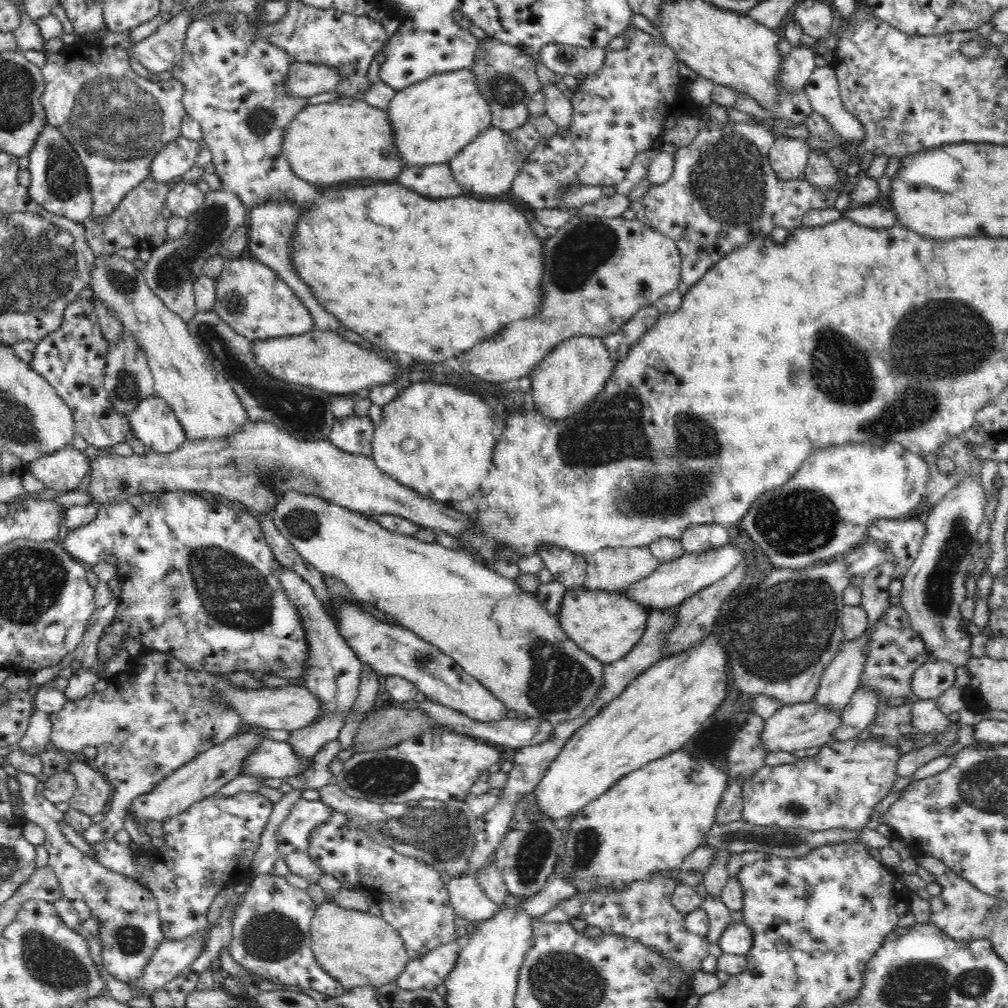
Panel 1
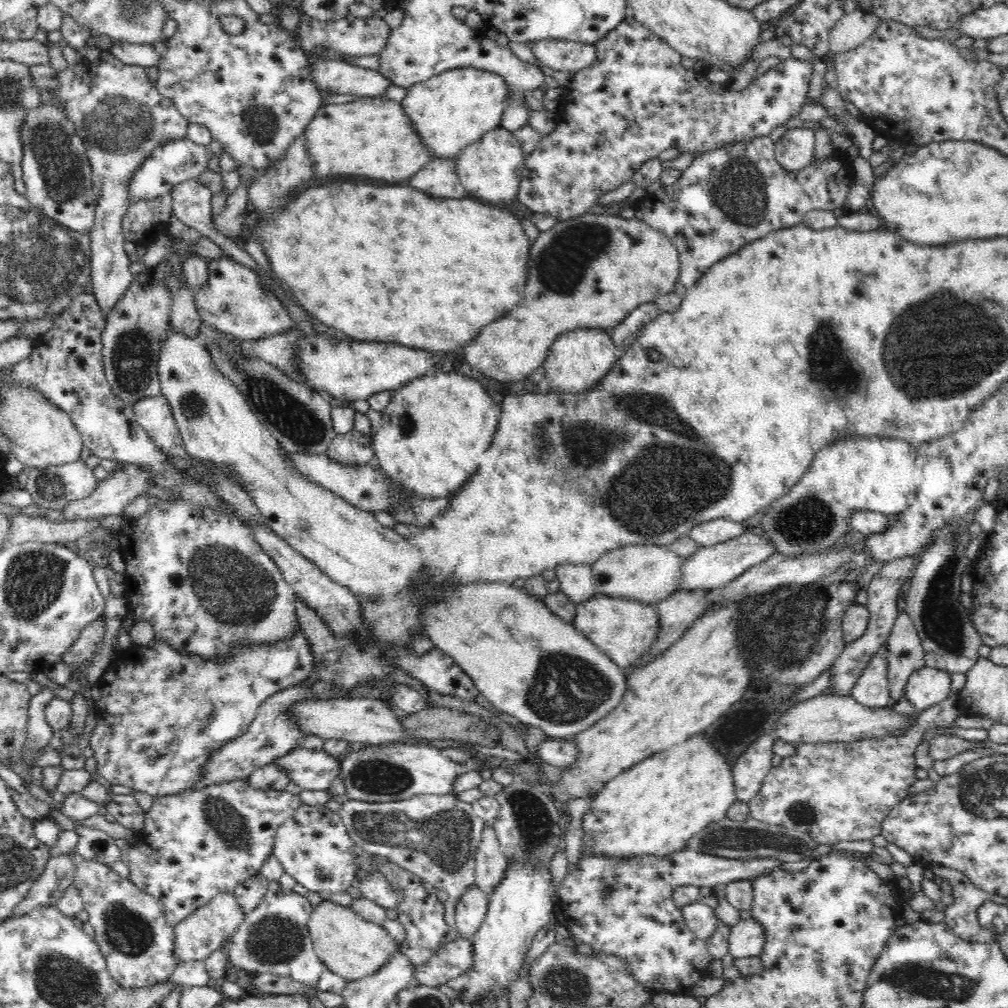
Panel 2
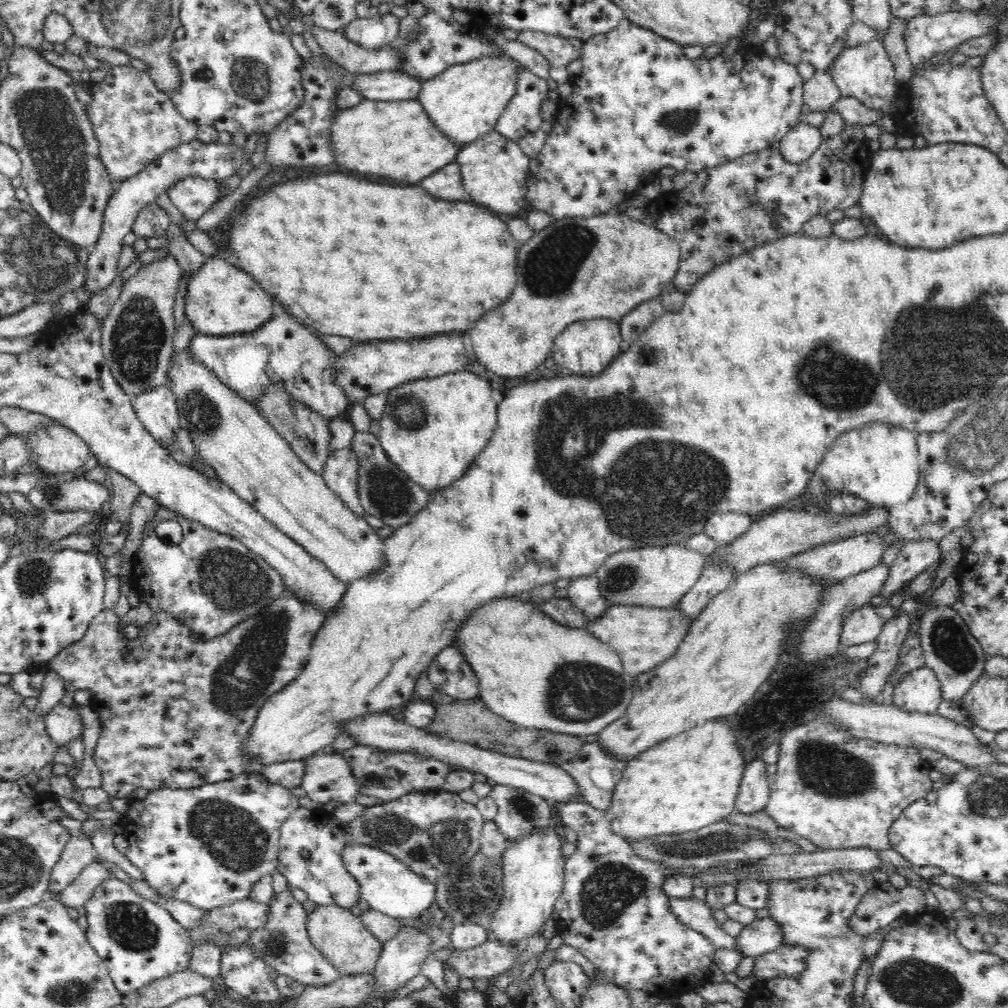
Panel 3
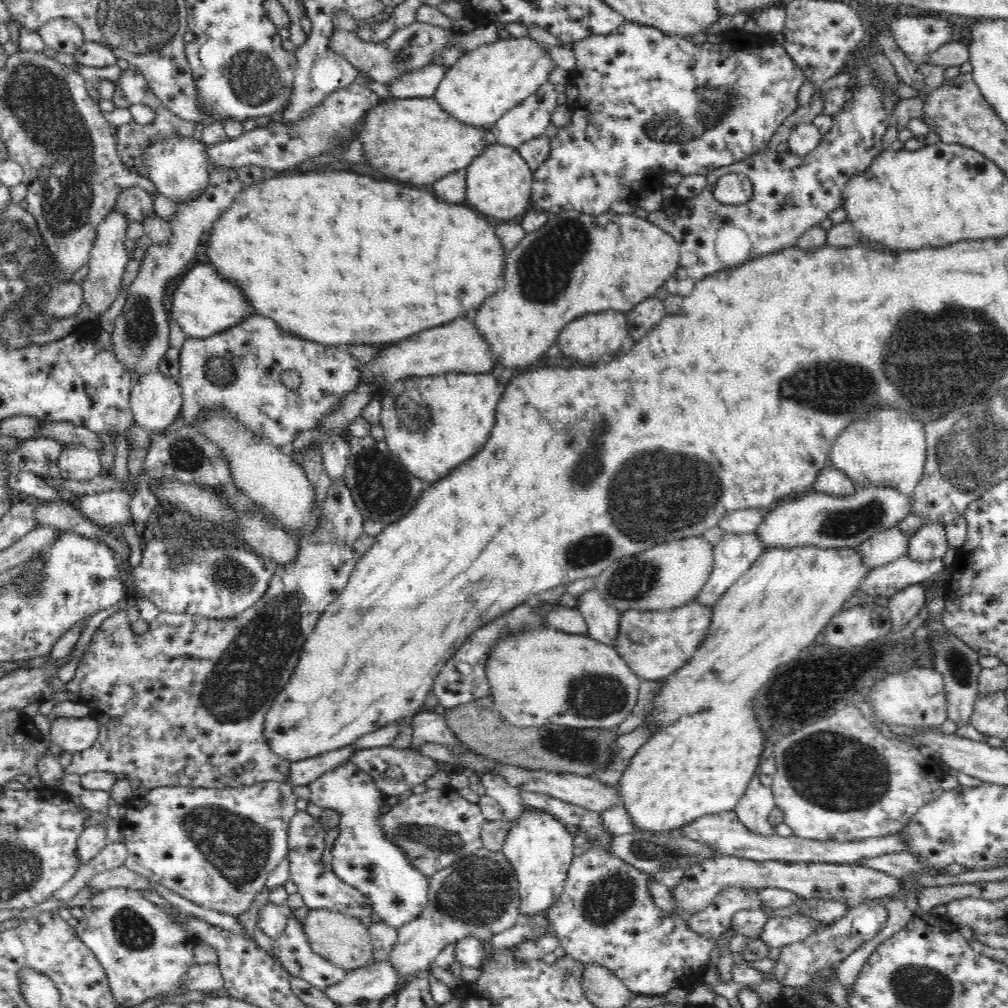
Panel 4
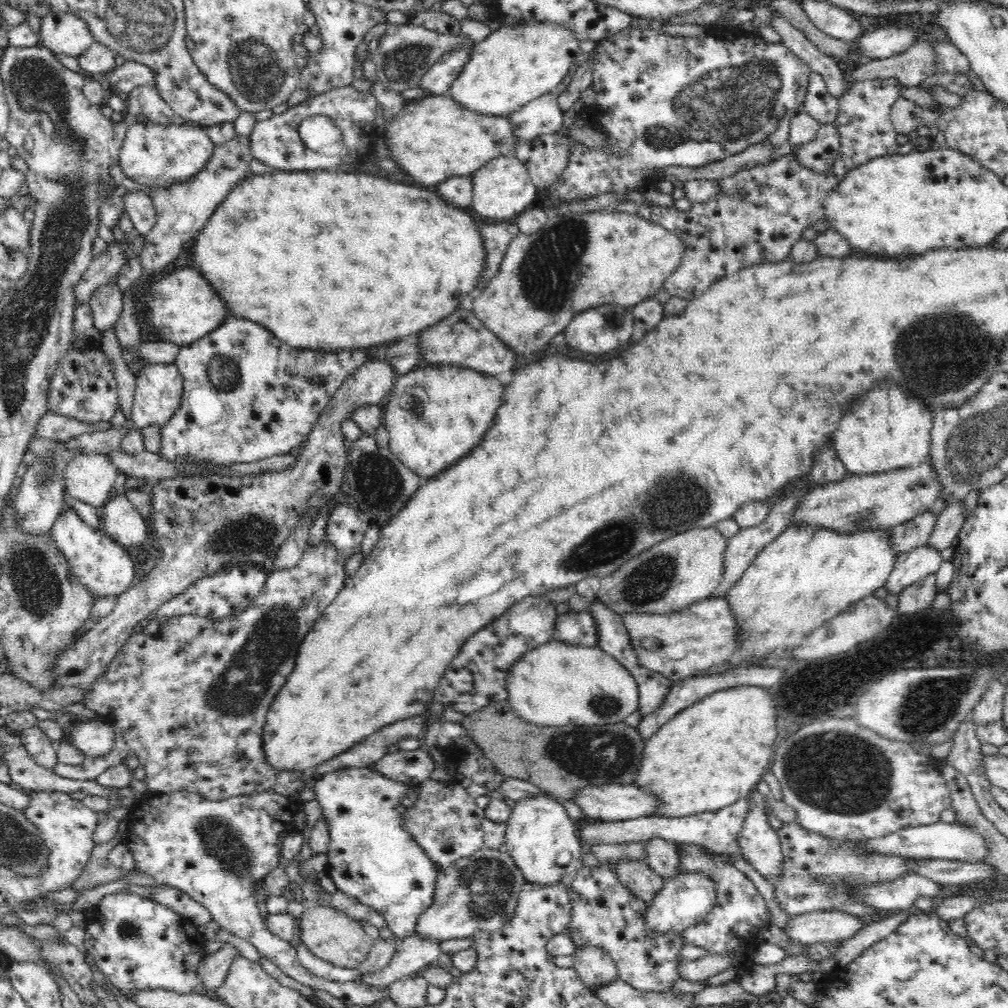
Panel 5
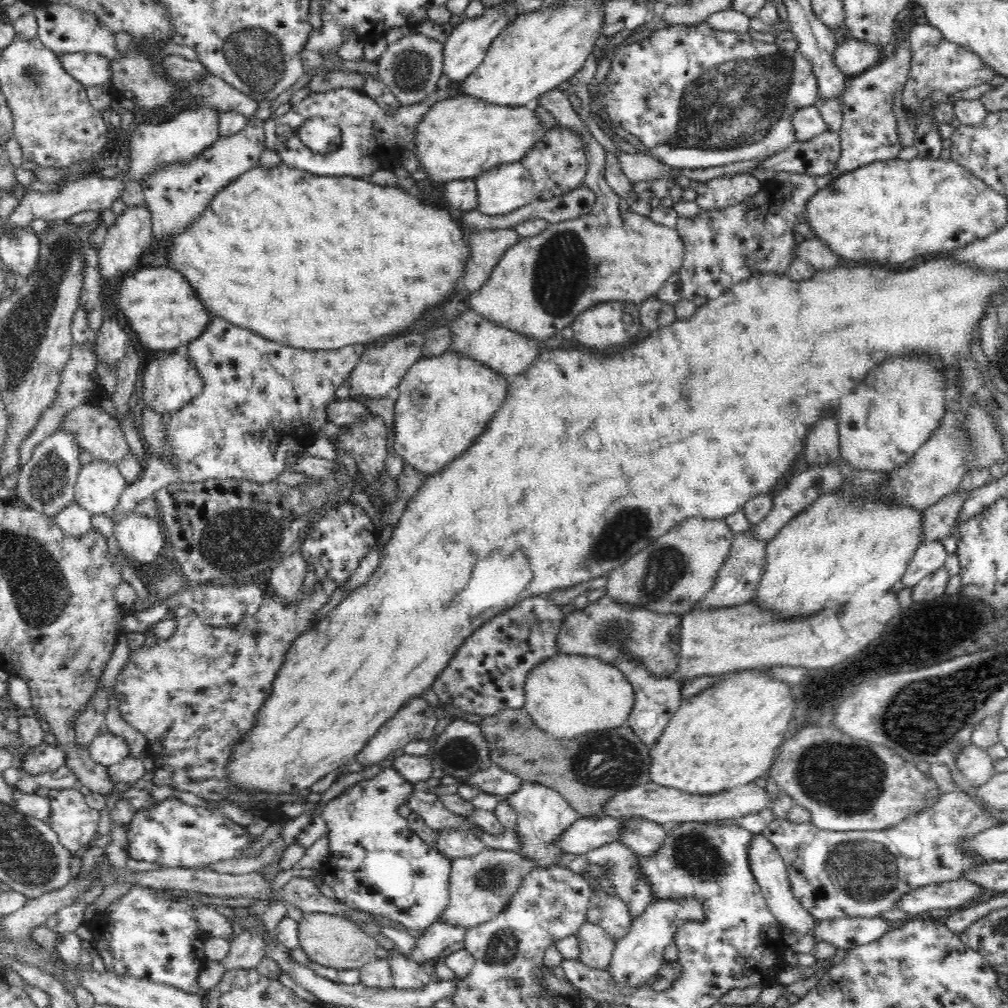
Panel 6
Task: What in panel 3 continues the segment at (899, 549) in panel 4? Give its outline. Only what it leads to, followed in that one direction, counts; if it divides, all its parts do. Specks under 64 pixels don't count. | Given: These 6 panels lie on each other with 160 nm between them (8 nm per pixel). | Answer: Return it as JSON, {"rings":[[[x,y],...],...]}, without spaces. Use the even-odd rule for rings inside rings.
{"rings":[[[878,533],[857,534],[838,542],[828,543],[794,555],[785,561],[789,568],[805,568],[814,576],[841,581],[849,576],[870,570],[882,563],[884,552],[890,547]]]}

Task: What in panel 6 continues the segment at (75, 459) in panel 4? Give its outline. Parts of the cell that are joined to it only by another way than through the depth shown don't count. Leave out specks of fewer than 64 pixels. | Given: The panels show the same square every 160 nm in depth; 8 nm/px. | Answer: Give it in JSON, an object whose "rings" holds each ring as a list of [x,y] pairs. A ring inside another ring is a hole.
{"rings":[[[93,460],[80,469],[75,502],[93,515],[108,515],[126,488],[125,479],[116,465]]]}

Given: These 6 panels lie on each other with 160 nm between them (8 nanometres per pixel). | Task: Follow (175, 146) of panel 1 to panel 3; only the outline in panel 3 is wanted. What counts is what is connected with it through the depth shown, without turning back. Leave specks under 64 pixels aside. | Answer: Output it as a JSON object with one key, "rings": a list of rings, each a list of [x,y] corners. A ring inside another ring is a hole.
{"rings":[[[194,140],[190,144],[182,144],[176,149],[165,152],[157,158],[144,172],[122,181],[117,191],[110,197],[108,206],[103,214],[100,236],[96,240],[88,254],[85,268],[84,288],[88,290],[90,296],[98,294],[108,288],[118,273],[118,260],[120,252],[124,248],[124,236],[132,232],[132,227],[138,212],[146,206],[148,202],[157,202],[159,194],[170,188],[178,178],[186,176],[200,176],[206,180],[222,181],[229,176],[236,174],[242,164],[252,161],[253,164],[258,160],[265,160],[265,144],[259,144],[259,148],[250,156],[246,155],[244,146],[237,147],[233,143],[222,144],[222,142],[204,143]]]}

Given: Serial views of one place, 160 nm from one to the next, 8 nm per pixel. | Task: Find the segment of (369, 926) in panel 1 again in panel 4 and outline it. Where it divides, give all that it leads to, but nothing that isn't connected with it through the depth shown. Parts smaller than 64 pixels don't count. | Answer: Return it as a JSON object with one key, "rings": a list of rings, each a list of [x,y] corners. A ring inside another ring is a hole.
{"rings":[[[310,909],[303,921],[303,929],[312,950],[334,966],[348,972],[374,962],[369,928],[362,925],[360,919],[329,909]]]}

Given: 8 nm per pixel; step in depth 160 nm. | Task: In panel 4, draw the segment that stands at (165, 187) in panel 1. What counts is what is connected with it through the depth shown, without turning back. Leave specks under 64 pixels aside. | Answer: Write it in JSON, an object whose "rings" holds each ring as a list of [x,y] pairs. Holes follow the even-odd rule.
{"rings":[[[140,187],[122,190],[112,211],[124,213],[130,221],[140,223],[144,220],[144,216],[155,212],[149,192]]]}

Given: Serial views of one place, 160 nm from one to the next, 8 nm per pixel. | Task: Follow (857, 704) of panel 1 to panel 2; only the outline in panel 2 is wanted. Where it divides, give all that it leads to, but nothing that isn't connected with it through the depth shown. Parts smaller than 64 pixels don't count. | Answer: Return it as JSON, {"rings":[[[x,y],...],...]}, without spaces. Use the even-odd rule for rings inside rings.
{"rings":[[[884,642],[870,658],[866,670],[852,688],[851,695],[856,701],[870,708],[882,708],[890,703],[890,681],[888,680],[889,648]]]}

